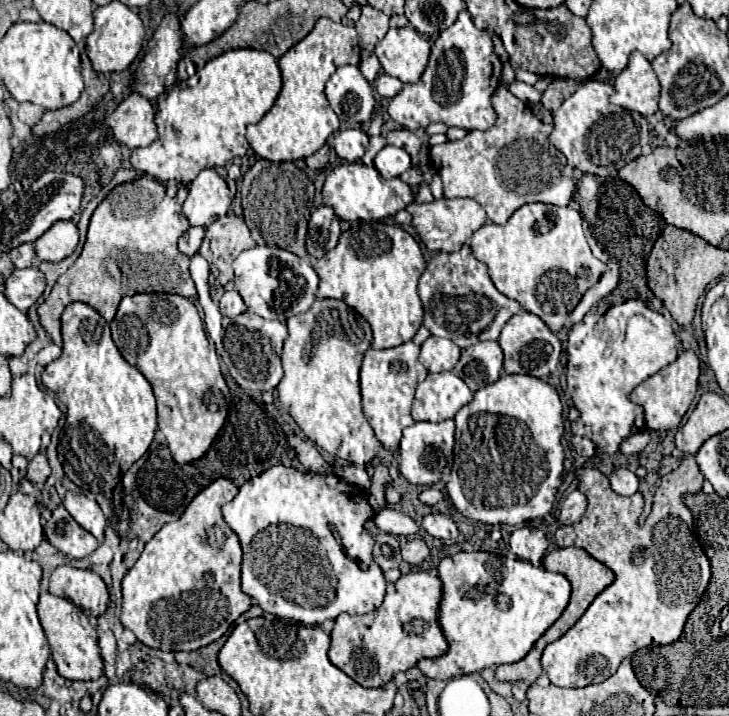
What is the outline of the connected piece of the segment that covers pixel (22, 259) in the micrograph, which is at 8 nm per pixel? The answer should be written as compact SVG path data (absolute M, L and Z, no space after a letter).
M20 244L8 256L16 268L28 268L28 266L32 266L32 260L36 258L36 250L32 244Z

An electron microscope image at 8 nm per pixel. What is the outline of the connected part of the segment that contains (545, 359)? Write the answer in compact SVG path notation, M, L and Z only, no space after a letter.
M518 312L516 316L512 316L502 334L500 334L500 346L504 350L504 370L508 374L530 374L536 378L546 378L550 376L550 372L558 366L558 358L560 358L560 340L558 336L532 312Z

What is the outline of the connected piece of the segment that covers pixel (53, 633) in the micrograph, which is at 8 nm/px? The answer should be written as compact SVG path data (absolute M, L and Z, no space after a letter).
M48 590L40 592L38 602L40 624L48 636L50 650L58 674L66 680L98 680L104 674L104 660L98 646L98 626L90 622L90 618L66 598L52 596Z

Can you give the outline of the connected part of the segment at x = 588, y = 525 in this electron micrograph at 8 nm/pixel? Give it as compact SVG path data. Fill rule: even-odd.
M686 456L674 472L662 478L652 514L644 526L638 526L642 514L640 492L628 498L616 494L598 468L580 468L576 474L580 478L578 490L586 494L588 508L580 522L556 530L556 544L584 548L598 562L606 564L616 580L596 596L582 618L562 638L544 648L542 668L554 686L564 688L604 682L636 650L650 644L676 642L688 614L702 600L698 594L706 592L712 576L710 560L694 536L692 514L682 502L682 492L696 492L694 488L702 488L704 482L694 456Z

